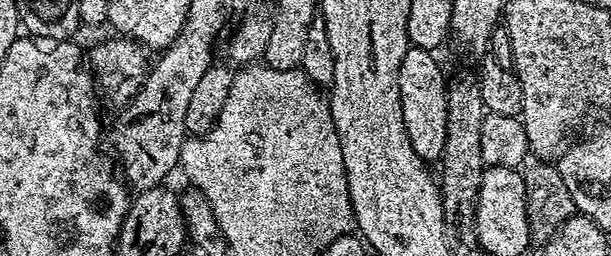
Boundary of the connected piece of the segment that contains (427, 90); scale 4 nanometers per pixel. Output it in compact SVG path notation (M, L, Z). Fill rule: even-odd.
M410 46L407 54L403 54L403 62L399 66L399 94L403 102L407 138L411 138L415 154L419 154L426 162L440 161L447 138L447 76L441 73L435 57L433 52Z

